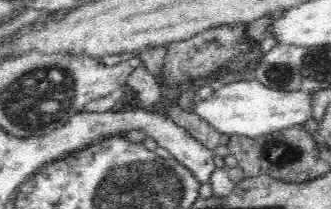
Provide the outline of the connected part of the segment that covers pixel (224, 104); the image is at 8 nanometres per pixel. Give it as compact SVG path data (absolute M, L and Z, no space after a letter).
M248 77L240 82L230 82L218 90L206 100L200 100L196 106L191 106L193 114L200 116L202 120L212 125L221 134L248 136L254 140L258 136L273 134L295 125L304 125L313 117L312 95L306 89L295 92L281 92L278 89L268 88Z

